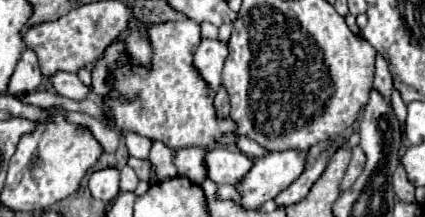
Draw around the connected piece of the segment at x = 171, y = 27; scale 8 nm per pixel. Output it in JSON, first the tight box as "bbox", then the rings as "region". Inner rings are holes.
{"bbox":[90,18,266,158],"region":[[[130,18],[124,32],[106,48],[102,58],[92,66],[90,90],[102,98],[102,104],[108,108],[108,118],[120,132],[136,132],[144,138],[160,140],[172,150],[190,146],[214,148],[222,136],[234,134],[236,148],[240,152],[254,158],[266,154],[264,148],[260,148],[256,142],[250,142],[238,132],[238,126],[232,118],[218,116],[210,86],[194,66],[194,52],[200,42],[202,32],[198,22],[180,20],[144,24],[138,18]],[[134,32],[142,32],[152,46],[154,54],[150,68],[134,64],[132,58],[126,54],[126,38]],[[108,76],[112,76],[110,82]],[[110,90],[116,90],[120,96],[108,96]]]}

